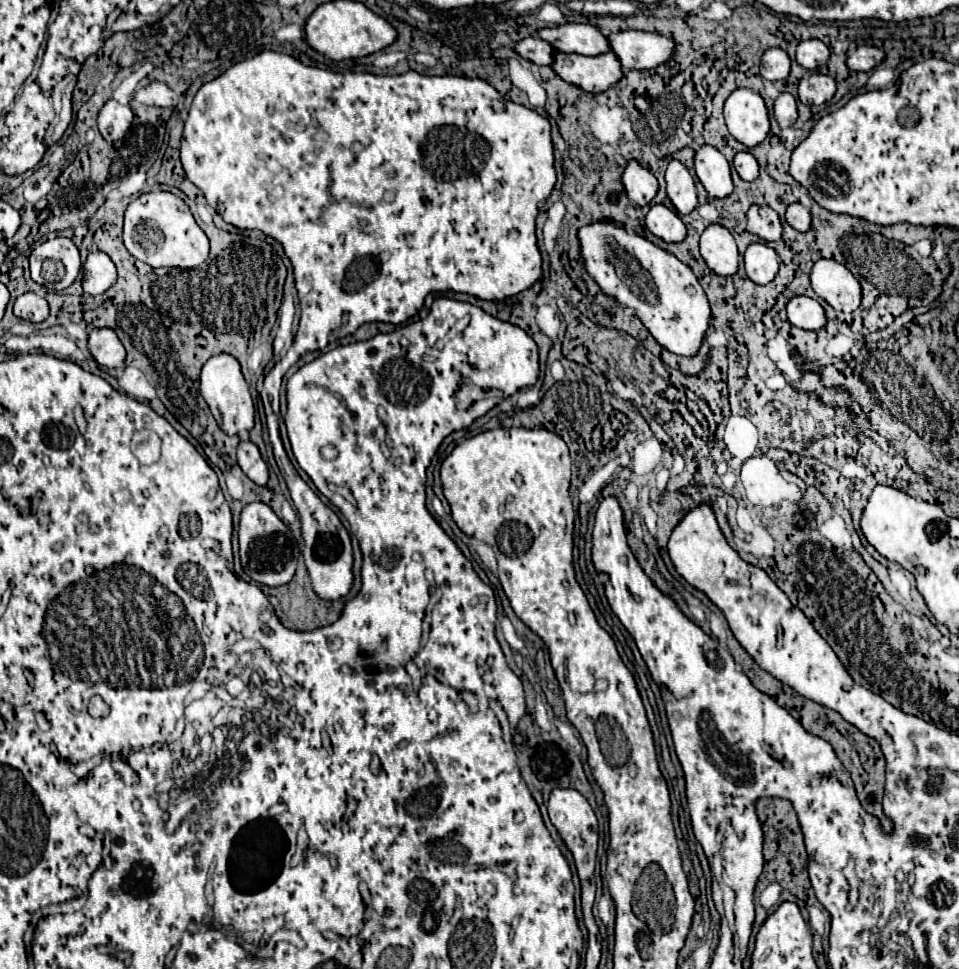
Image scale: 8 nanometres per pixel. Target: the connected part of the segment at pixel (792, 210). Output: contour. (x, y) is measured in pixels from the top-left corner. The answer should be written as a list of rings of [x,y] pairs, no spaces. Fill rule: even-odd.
[[[791,204],[791,206],[787,208],[785,218],[787,218],[787,222],[789,222],[795,230],[799,230],[799,232],[811,230],[811,214],[809,214],[807,208],[801,206],[801,204]]]

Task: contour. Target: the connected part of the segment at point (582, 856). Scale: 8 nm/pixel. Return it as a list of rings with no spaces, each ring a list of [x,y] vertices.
[[[555,788],[549,796],[549,818],[553,822],[553,826],[557,828],[557,832],[561,834],[565,846],[571,850],[573,858],[575,858],[575,866],[581,878],[591,878],[593,870],[595,870],[595,860],[597,860],[597,840],[599,840],[599,832],[597,832],[597,816],[593,812],[593,808],[589,806],[587,798],[583,794],[579,794],[573,788]]]

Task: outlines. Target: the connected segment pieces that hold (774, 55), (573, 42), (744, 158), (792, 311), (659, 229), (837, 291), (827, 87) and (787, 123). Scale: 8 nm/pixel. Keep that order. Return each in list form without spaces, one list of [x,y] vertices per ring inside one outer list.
[[[769,48],[763,58],[761,58],[761,76],[765,80],[777,82],[777,80],[785,80],[789,76],[791,70],[791,60],[787,56],[787,52],[783,52],[781,48]]]
[[[563,24],[557,28],[543,28],[537,32],[543,40],[553,44],[559,52],[575,52],[585,56],[599,56],[611,52],[609,40],[597,26],[591,24]]]
[[[739,152],[733,160],[733,166],[737,170],[737,174],[745,180],[745,182],[753,182],[759,176],[759,164],[757,160],[749,154],[749,152]]]
[[[795,296],[787,304],[787,318],[793,326],[803,330],[821,330],[827,326],[827,316],[823,306],[807,296]]]
[[[663,204],[651,206],[645,224],[657,238],[665,242],[683,242],[687,236],[687,228],[681,222],[681,218]]]
[[[817,260],[811,272],[815,294],[827,300],[835,310],[853,312],[861,304],[861,284],[851,270],[835,260]]]
[[[811,74],[803,76],[799,82],[799,100],[805,106],[821,106],[829,102],[837,92],[837,84],[831,76]]]
[[[779,94],[775,100],[775,118],[781,128],[791,128],[797,120],[797,102],[791,94]]]

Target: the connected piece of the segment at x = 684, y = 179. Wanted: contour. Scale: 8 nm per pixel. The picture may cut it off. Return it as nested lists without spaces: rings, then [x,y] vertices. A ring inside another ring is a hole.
[[[671,160],[665,172],[667,180],[667,196],[679,214],[691,214],[697,208],[697,190],[695,180],[679,160]]]

